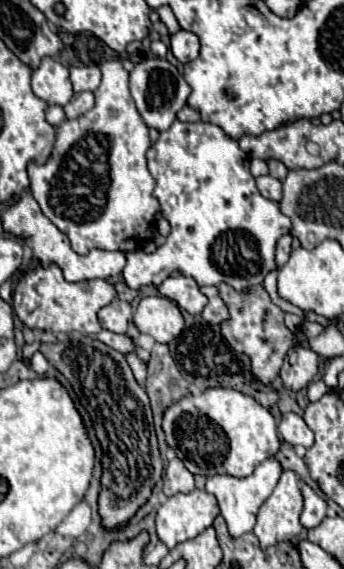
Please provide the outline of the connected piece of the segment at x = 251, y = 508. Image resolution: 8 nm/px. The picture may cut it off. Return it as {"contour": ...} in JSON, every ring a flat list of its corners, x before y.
{"contour":[[272,456,264,462,260,462,256,466,256,470,246,476,246,478,236,478,236,476,212,476,208,478,206,482,206,490,210,494,216,496,218,500,218,506,220,506,220,514,224,516,226,524,228,524,228,530,232,536,242,536,246,532,250,532,256,524,256,514,258,514,258,508,262,506,262,502,272,494,272,490,276,488,278,480,280,480,280,474,282,474,282,464]]}

